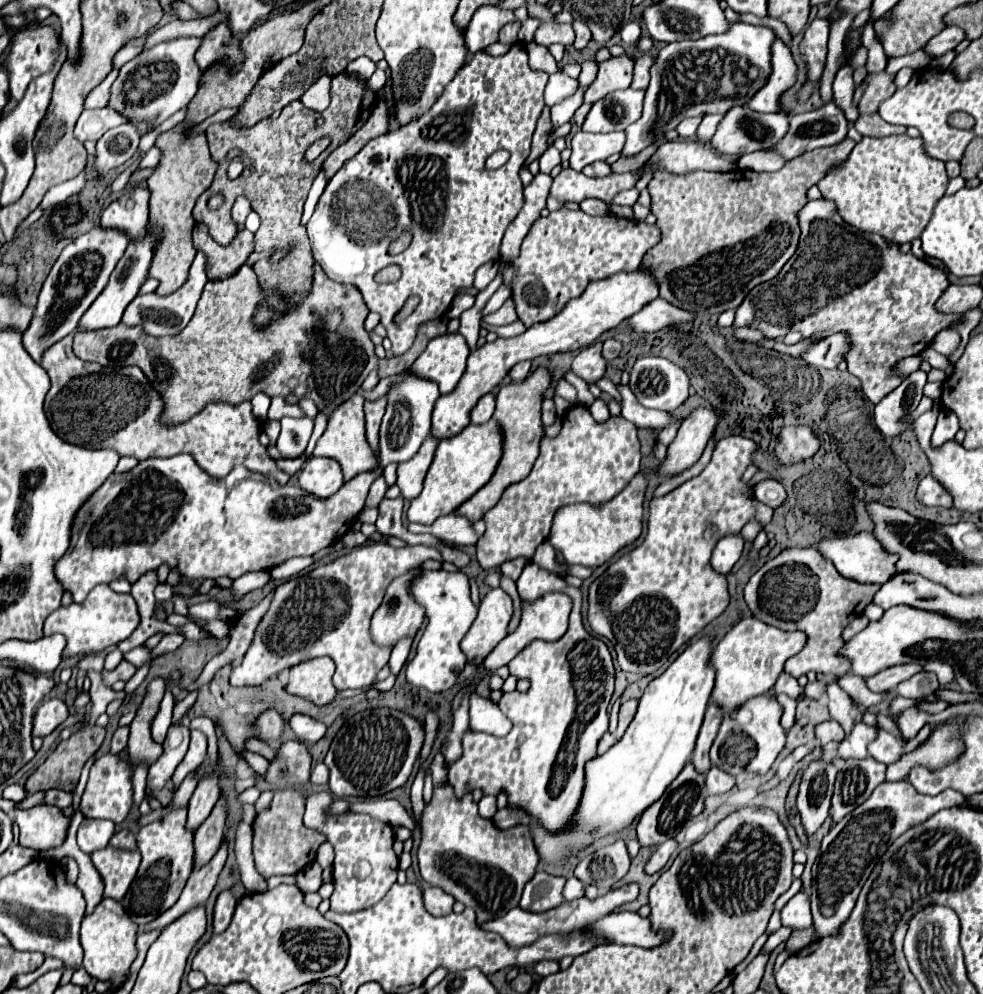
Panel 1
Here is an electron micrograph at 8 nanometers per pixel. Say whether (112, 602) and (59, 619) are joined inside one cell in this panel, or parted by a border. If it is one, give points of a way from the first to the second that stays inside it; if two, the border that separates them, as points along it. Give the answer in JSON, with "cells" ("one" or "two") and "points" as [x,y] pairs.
{"cells":"one","points":[[86,619]]}

